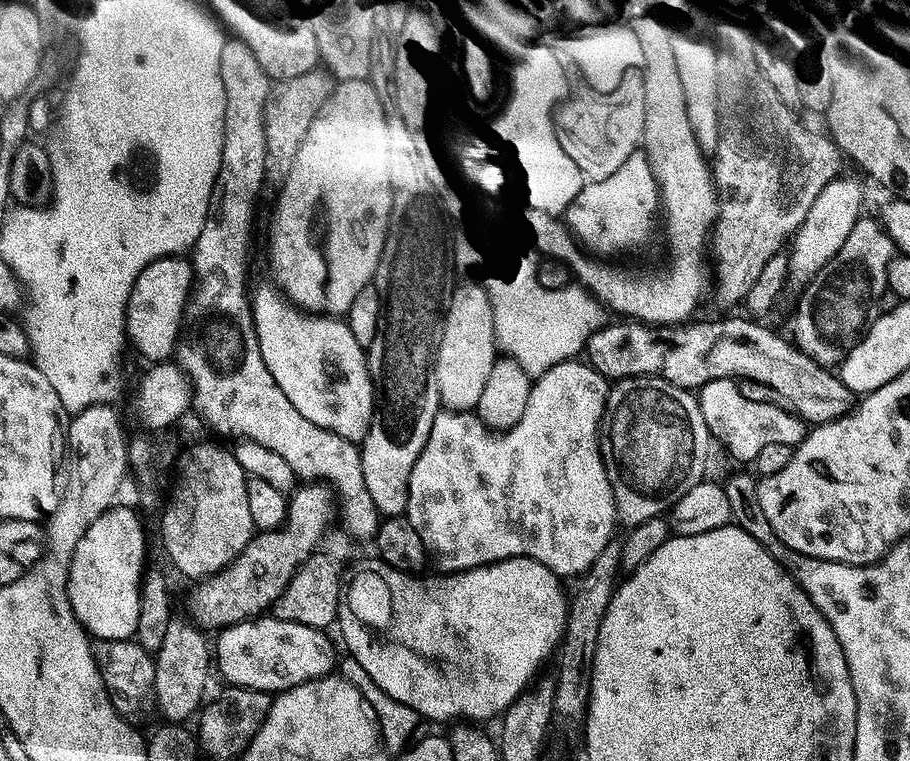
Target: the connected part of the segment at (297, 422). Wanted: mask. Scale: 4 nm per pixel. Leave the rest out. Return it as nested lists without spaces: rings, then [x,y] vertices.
[[[238,38],[225,39],[224,45],[222,46],[222,86],[226,90],[226,118],[224,119],[222,158],[220,159],[220,169],[218,170],[218,178],[216,179],[216,189],[212,191],[212,201],[208,207],[208,217],[202,226],[202,234],[198,234],[196,244],[190,249],[190,263],[194,273],[194,291],[189,301],[190,315],[186,320],[186,335],[183,337],[182,343],[177,347],[174,353],[174,360],[175,363],[180,365],[181,370],[186,373],[189,380],[192,382],[192,408],[194,412],[197,412],[218,435],[237,436],[237,441],[253,440],[258,446],[266,446],[266,450],[274,450],[274,454],[278,454],[284,459],[290,466],[290,470],[294,470],[301,481],[319,482],[321,485],[327,486],[334,493],[334,500],[338,505],[338,516],[340,512],[341,521],[339,521],[339,523],[342,525],[343,530],[352,537],[353,541],[371,541],[380,528],[382,517],[380,513],[377,512],[374,502],[370,502],[370,493],[366,490],[366,478],[364,478],[362,474],[359,447],[357,447],[353,441],[342,438],[330,430],[322,430],[322,426],[314,426],[314,422],[302,418],[302,414],[298,414],[298,410],[294,410],[294,405],[290,403],[290,398],[286,398],[286,394],[282,394],[282,390],[274,382],[274,378],[262,358],[262,350],[260,349],[260,342],[258,340],[258,334],[256,333],[256,327],[254,326],[254,318],[252,317],[250,283],[248,284],[248,255],[252,252],[252,223],[256,220],[256,199],[259,198],[260,187],[264,184],[264,163],[269,163],[270,160],[268,151],[266,150],[264,111],[266,110],[268,96],[272,92],[272,85],[273,81],[269,80],[266,70],[262,70],[262,66],[258,66],[258,58],[254,58],[254,53],[251,52],[250,46],[246,46],[246,42],[242,42]]]

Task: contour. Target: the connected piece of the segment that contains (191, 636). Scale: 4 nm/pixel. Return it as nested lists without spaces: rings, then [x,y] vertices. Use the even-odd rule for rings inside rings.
[[[172,618],[169,630],[162,641],[161,648],[155,652],[156,669],[154,670],[154,686],[152,695],[155,707],[168,722],[188,722],[201,711],[205,703],[204,687],[208,684],[208,668],[210,672],[210,640],[205,633],[192,623],[191,619]]]

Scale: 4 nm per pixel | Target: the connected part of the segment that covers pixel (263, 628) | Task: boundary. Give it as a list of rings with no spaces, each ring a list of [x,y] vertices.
[[[261,614],[253,619],[244,620],[241,624],[219,629],[217,636],[220,637],[214,640],[214,668],[215,671],[216,668],[220,671],[225,685],[279,694],[302,682],[329,675],[337,667],[338,655],[336,656],[336,648],[328,634],[323,628],[311,628],[298,622],[278,620],[272,614]]]

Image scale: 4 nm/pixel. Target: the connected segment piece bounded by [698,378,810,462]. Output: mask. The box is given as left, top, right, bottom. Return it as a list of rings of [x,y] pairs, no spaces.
[[[732,378],[715,380],[706,382],[706,386],[698,390],[702,418],[713,441],[724,440],[734,459],[748,462],[755,462],[758,450],[765,446],[790,446],[795,449],[796,445],[803,442],[810,428],[795,412],[780,402],[771,404],[768,400],[751,400],[736,384],[739,383]]]

